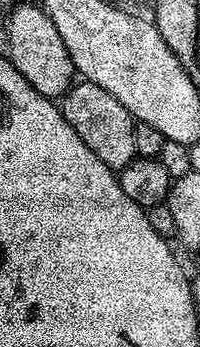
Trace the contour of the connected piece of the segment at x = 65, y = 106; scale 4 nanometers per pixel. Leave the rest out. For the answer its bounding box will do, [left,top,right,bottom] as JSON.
[59,79,138,171]

